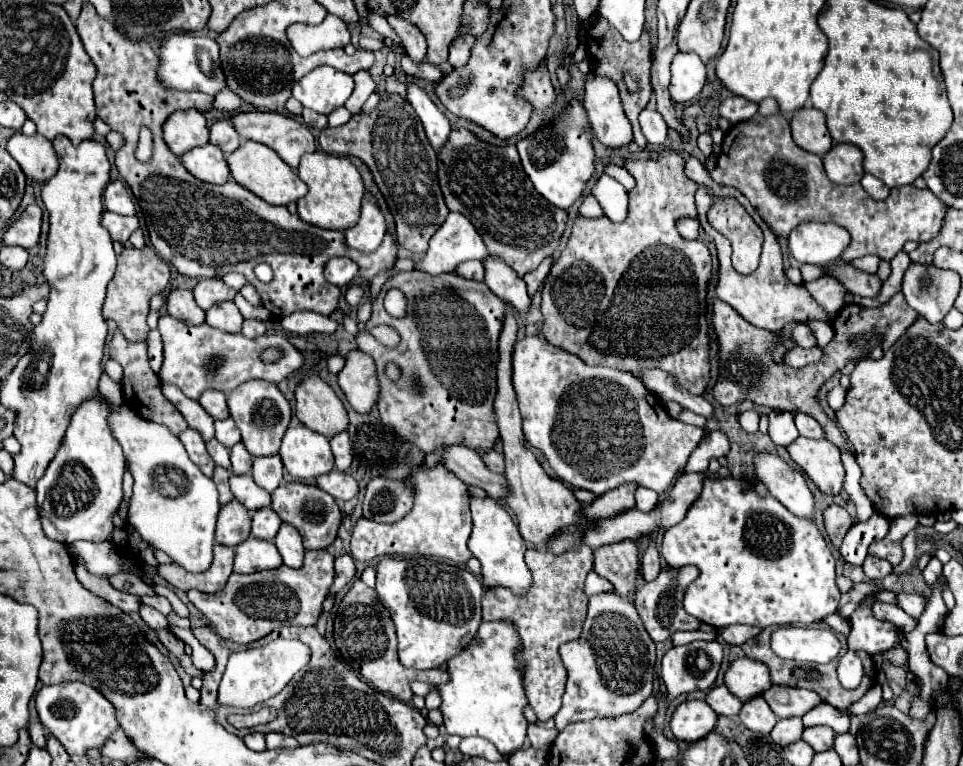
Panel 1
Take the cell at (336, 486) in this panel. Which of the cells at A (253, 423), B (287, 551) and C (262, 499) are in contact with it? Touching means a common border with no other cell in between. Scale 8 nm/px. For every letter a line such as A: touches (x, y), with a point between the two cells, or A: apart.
A: apart
B: apart
C: apart

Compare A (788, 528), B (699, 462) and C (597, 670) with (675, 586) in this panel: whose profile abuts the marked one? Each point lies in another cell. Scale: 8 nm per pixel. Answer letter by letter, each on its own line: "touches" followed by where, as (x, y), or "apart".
A: touches (686, 587)
B: apart
C: touches (642, 622)

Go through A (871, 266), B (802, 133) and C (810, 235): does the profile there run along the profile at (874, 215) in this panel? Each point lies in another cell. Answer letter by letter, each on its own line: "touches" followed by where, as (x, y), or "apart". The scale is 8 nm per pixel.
A: touches (866, 255)
B: touches (797, 144)
C: touches (824, 221)

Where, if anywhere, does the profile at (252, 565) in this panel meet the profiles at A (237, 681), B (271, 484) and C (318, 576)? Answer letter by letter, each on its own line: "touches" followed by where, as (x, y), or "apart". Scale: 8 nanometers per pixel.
A: apart
B: apart
C: touches (258, 571)

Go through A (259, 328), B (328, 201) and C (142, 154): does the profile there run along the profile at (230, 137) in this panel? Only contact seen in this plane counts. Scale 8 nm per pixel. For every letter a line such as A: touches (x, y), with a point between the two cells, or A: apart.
A: apart
B: apart
C: apart

